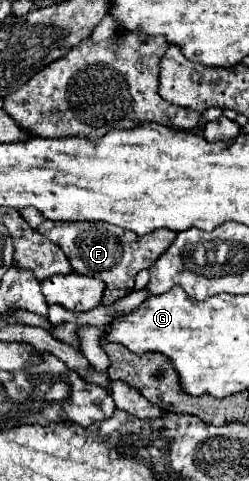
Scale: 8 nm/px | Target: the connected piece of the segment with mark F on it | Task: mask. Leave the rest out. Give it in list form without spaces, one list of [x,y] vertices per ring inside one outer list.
[[[56,222],[60,226],[84,226],[84,230],[78,228],[60,228],[58,238],[54,242],[58,242],[60,248],[64,248],[64,254],[68,256],[72,270],[76,274],[84,274],[84,276],[94,276],[100,278],[106,288],[104,288],[104,296],[102,296],[102,306],[114,304],[116,300],[128,296],[134,290],[134,278],[140,270],[150,268],[158,256],[172,244],[172,240],[176,238],[176,234],[172,230],[156,230],[152,234],[146,236],[138,236],[130,230],[122,230],[122,228],[114,228],[110,224],[102,224],[102,222]]]

